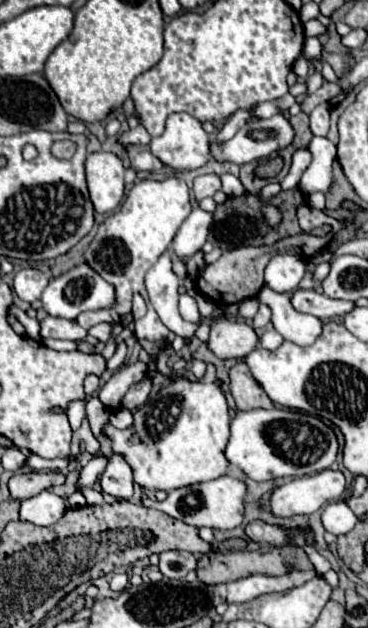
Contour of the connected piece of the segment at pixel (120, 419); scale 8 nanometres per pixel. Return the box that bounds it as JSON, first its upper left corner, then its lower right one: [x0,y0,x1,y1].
[109,406,133,429]

